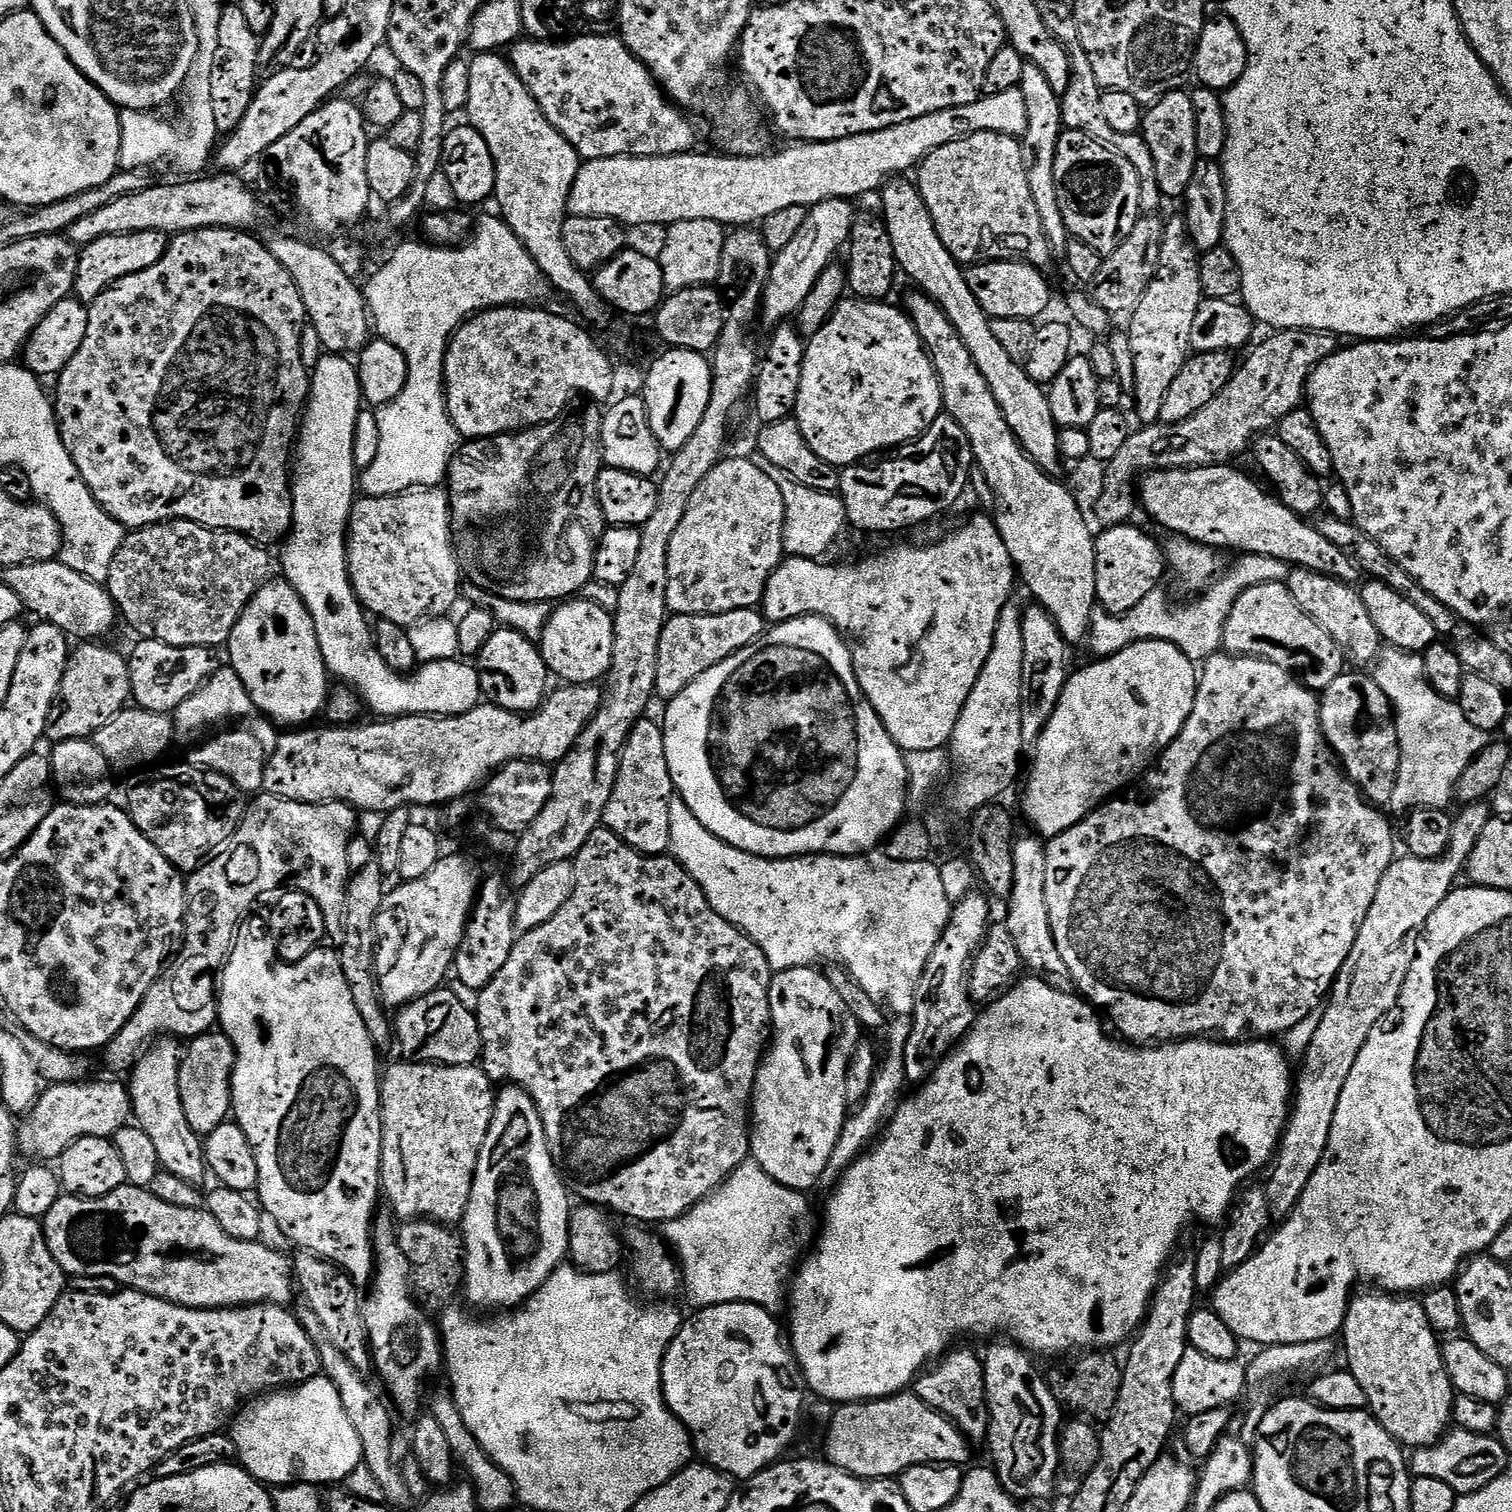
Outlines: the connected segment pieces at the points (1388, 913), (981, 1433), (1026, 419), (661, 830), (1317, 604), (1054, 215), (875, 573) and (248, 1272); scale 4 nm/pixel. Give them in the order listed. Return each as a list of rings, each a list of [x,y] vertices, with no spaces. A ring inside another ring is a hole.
[[[1481,802],[1479,804],[1468,804],[1459,809],[1460,813],[1455,813],[1454,823],[1452,825],[1452,837],[1450,838],[1450,846],[1447,852],[1440,857],[1439,860],[1423,860],[1417,856],[1405,855],[1403,858],[1393,860],[1392,865],[1386,870],[1386,874],[1382,874],[1382,882],[1378,882],[1378,894],[1374,894],[1374,906],[1370,906],[1370,914],[1366,918],[1366,922],[1362,922],[1362,930],[1358,930],[1358,938],[1354,938],[1354,950],[1350,950],[1350,954],[1346,958],[1346,962],[1342,966],[1342,970],[1336,975],[1336,980],[1332,983],[1332,990],[1326,1000],[1326,1007],[1323,1009],[1324,1017],[1318,1026],[1318,1030],[1314,1030],[1314,1038],[1310,1042],[1310,1046],[1302,1053],[1302,1060],[1304,1065],[1298,1068],[1298,1075],[1294,1080],[1294,1099],[1290,1104],[1290,1111],[1288,1114],[1288,1123],[1284,1126],[1284,1134],[1280,1137],[1280,1147],[1276,1149],[1274,1163],[1271,1165],[1270,1173],[1272,1177],[1269,1178],[1266,1184],[1266,1191],[1268,1196],[1268,1208],[1271,1219],[1276,1222],[1283,1222],[1288,1219],[1288,1215],[1294,1210],[1294,1206],[1298,1202],[1298,1198],[1302,1198],[1302,1194],[1306,1190],[1306,1182],[1310,1182],[1310,1178],[1314,1174],[1314,1170],[1318,1170],[1318,1166],[1324,1157],[1324,1151],[1328,1145],[1330,1138],[1330,1126],[1334,1126],[1334,1114],[1338,1110],[1338,1098],[1342,1098],[1342,1086],[1346,1086],[1346,1078],[1350,1078],[1350,1070],[1354,1070],[1354,1062],[1358,1062],[1358,1054],[1362,1054],[1362,1046],[1366,1046],[1366,1038],[1370,1038],[1370,1034],[1374,1030],[1374,1026],[1378,1026],[1380,1021],[1396,1007],[1396,999],[1400,997],[1402,986],[1406,982],[1406,974],[1412,965],[1412,957],[1414,948],[1407,940],[1417,935],[1423,929],[1425,922],[1430,918],[1430,914],[1434,914],[1434,910],[1438,910],[1438,906],[1442,903],[1449,892],[1452,891],[1456,880],[1465,871],[1468,855],[1474,850],[1474,846],[1478,842],[1478,838],[1482,834],[1482,830],[1486,830],[1486,822],[1494,819],[1493,805],[1488,802]]]
[[[953,1347],[914,1381],[914,1394],[926,1406],[945,1416],[973,1445],[983,1445],[988,1438],[990,1414],[984,1381],[984,1360],[968,1348]],[[976,1443],[976,1444],[975,1444]]]
[[[892,178],[883,185],[884,212],[882,219],[890,234],[890,246],[894,246],[894,258],[897,269],[913,280],[915,287],[929,296],[950,318],[956,336],[962,338],[966,350],[970,350],[970,358],[974,358],[974,366],[982,370],[982,378],[986,378],[986,386],[990,386],[990,394],[994,394],[994,402],[998,402],[998,410],[1002,410],[1002,418],[1006,418],[1006,426],[1014,430],[1020,447],[1042,471],[1055,473],[1056,464],[1061,463],[1058,450],[1058,427],[1051,414],[1048,401],[1049,393],[1041,385],[1032,381],[1027,367],[1021,361],[1010,358],[1006,349],[994,338],[992,320],[978,306],[978,298],[974,298],[974,290],[970,290],[965,269],[960,261],[955,260],[942,246],[942,238],[938,238],[938,230],[930,218],[930,210],[922,198],[919,187],[908,178]]]
[[[641,718],[632,728],[623,752],[620,753],[618,778],[610,794],[610,802],[604,811],[603,827],[622,838],[636,852],[644,856],[663,856],[670,849],[670,802],[674,795],[670,766],[666,762],[664,729],[649,718]]]
[[[1292,568],[1286,583],[1294,602],[1298,602],[1298,606],[1302,606],[1302,610],[1306,610],[1306,614],[1310,614],[1310,618],[1338,642],[1353,669],[1364,670],[1367,664],[1368,667],[1375,665],[1382,651],[1378,626],[1374,626],[1359,591],[1353,585],[1305,568]]]
[[[1025,63],[1020,79],[1020,91],[1026,104],[1026,130],[1019,137],[1022,162],[1026,166],[1026,178],[1030,182],[1030,194],[1034,194],[1034,206],[1038,206],[1038,218],[1042,218],[1044,233],[1053,249],[1060,250],[1068,244],[1070,237],[1062,222],[1062,210],[1058,210],[1058,190],[1054,186],[1054,158],[1058,154],[1060,133],[1065,131],[1060,102],[1062,97],[1054,94],[1050,82],[1042,75],[1038,66]]]
[[[991,515],[976,516],[937,544],[896,544],[853,564],[824,563],[828,562],[792,558],[780,561],[783,619],[820,616],[850,641],[858,686],[901,752],[944,748],[952,739],[960,711],[970,698],[970,690],[974,690],[974,682],[978,682],[978,674],[982,674],[982,666],[986,666],[986,658],[990,658],[994,630],[1002,610],[1013,599],[1012,587],[1018,584],[1016,566],[1002,534],[998,534],[995,519]]]
[[[125,1184],[124,1187],[106,1194],[102,1198],[90,1198],[84,1200],[81,1196],[70,1196],[62,1194],[54,1206],[42,1218],[44,1225],[44,1237],[46,1246],[50,1246],[50,1254],[62,1266],[62,1270],[69,1277],[72,1276],[101,1276],[104,1280],[117,1280],[117,1285],[128,1290],[145,1292],[148,1296],[157,1296],[163,1300],[168,1300],[171,1304],[181,1304],[184,1308],[239,1308],[245,1304],[278,1304],[281,1306],[291,1305],[292,1292],[294,1296],[294,1264],[280,1252],[275,1252],[272,1248],[267,1248],[264,1242],[254,1240],[239,1240],[230,1238],[218,1222],[204,1208],[194,1210],[182,1210],[182,1206],[170,1206],[162,1202],[157,1196],[153,1196],[147,1188],[135,1188],[133,1184]]]

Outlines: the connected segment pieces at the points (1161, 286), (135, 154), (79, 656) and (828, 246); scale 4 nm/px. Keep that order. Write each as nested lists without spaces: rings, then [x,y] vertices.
[[[1176,214],[1164,225],[1158,270],[1150,286],[1146,286],[1146,294],[1142,294],[1128,324],[1128,348],[1132,351],[1130,363],[1134,366],[1134,388],[1130,396],[1136,399],[1136,416],[1141,425],[1159,421],[1166,393],[1174,378],[1178,378],[1178,370],[1182,370],[1185,360],[1189,359],[1190,329],[1194,327],[1194,314],[1198,314],[1198,306],[1205,299],[1198,278],[1200,257],[1183,215]]]
[[[206,82],[185,84],[178,100],[179,104],[180,117],[176,121],[163,120],[155,111],[139,112],[125,108],[120,112],[121,169],[152,170],[155,169],[155,164],[160,164],[163,160],[177,160],[182,167],[192,171],[189,173],[200,174],[205,171],[204,163],[207,160],[209,163],[218,140],[218,133],[214,126],[214,110],[210,107],[210,86]]]
[[[80,642],[71,649],[60,688],[56,691],[56,698],[52,701],[52,709],[44,727],[44,735],[49,741],[95,737],[97,730],[106,726],[110,718],[123,712],[129,703],[132,687],[129,682],[128,660],[100,643],[104,642]]]
[[[834,199],[822,201],[808,208],[806,222],[802,222],[802,230],[786,246],[786,250],[775,253],[772,267],[766,277],[762,289],[762,320],[771,326],[779,325],[789,318],[795,317],[810,290],[814,290],[814,282],[833,263],[836,251],[847,245],[852,235],[852,222],[854,219],[853,206],[847,199]]]

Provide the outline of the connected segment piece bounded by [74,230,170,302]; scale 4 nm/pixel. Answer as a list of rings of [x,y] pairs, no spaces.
[[[142,230],[141,232],[126,232],[100,237],[94,242],[83,245],[78,252],[80,261],[76,271],[75,299],[85,302],[96,300],[115,280],[120,280],[130,274],[138,274],[154,266],[154,262],[162,258],[169,243],[169,237],[163,232]]]

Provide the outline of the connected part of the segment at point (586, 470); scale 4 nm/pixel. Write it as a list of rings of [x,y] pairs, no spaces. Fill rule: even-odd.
[[[588,406],[585,412],[577,416],[565,415],[559,420],[551,420],[545,424],[537,424],[534,428],[525,428],[521,431],[502,436],[485,436],[482,440],[468,440],[459,445],[458,451],[448,465],[446,477],[446,491],[450,501],[452,513],[452,531],[454,543],[460,557],[460,567],[463,575],[468,576],[473,585],[484,589],[488,593],[501,596],[504,599],[517,600],[524,603],[542,603],[544,601],[564,602],[580,594],[584,587],[592,580],[592,567],[596,543],[604,533],[606,521],[600,503],[596,497],[596,483],[602,467],[602,453],[600,451],[600,421],[602,419],[599,407]]]

